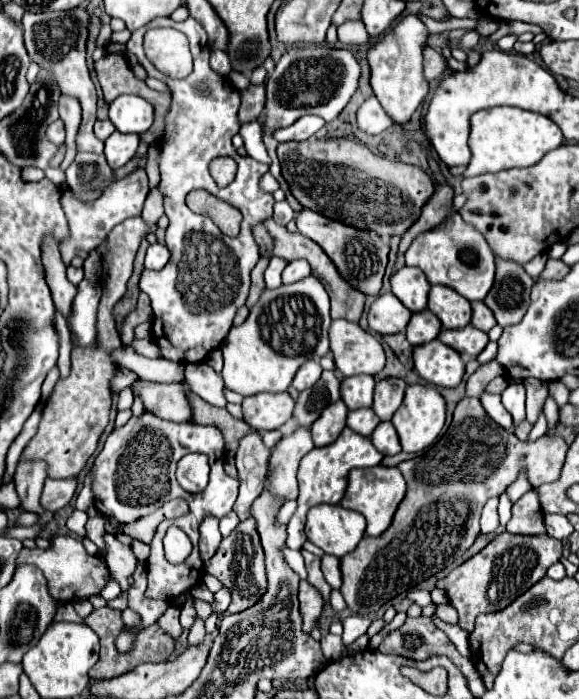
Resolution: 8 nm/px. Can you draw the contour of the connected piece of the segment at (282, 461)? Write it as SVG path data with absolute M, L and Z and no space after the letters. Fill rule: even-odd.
M298 427L292 435L282 437L272 451L266 483L274 495L280 495L284 499L296 499L298 497L298 463L300 459L314 449L310 431L304 427Z

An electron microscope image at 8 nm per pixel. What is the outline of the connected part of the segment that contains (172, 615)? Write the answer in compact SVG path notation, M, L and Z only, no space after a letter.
M168 607L168 611L160 617L160 621L158 621L158 625L166 631L166 633L170 633L174 639L178 639L180 635L182 635L182 625L180 625L180 621L178 621L178 615L180 615L180 607Z

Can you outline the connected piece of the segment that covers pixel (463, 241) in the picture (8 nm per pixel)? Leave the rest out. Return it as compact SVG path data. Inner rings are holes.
M458 213L448 217L438 227L418 235L406 251L406 265L420 267L432 285L446 285L458 291L468 301L480 301L486 297L494 283L494 253L488 247L484 235L466 223Z

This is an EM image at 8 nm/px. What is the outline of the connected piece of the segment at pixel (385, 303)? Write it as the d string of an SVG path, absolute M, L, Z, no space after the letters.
M394 293L378 295L368 311L368 325L380 335L392 335L404 331L412 313L394 297Z

